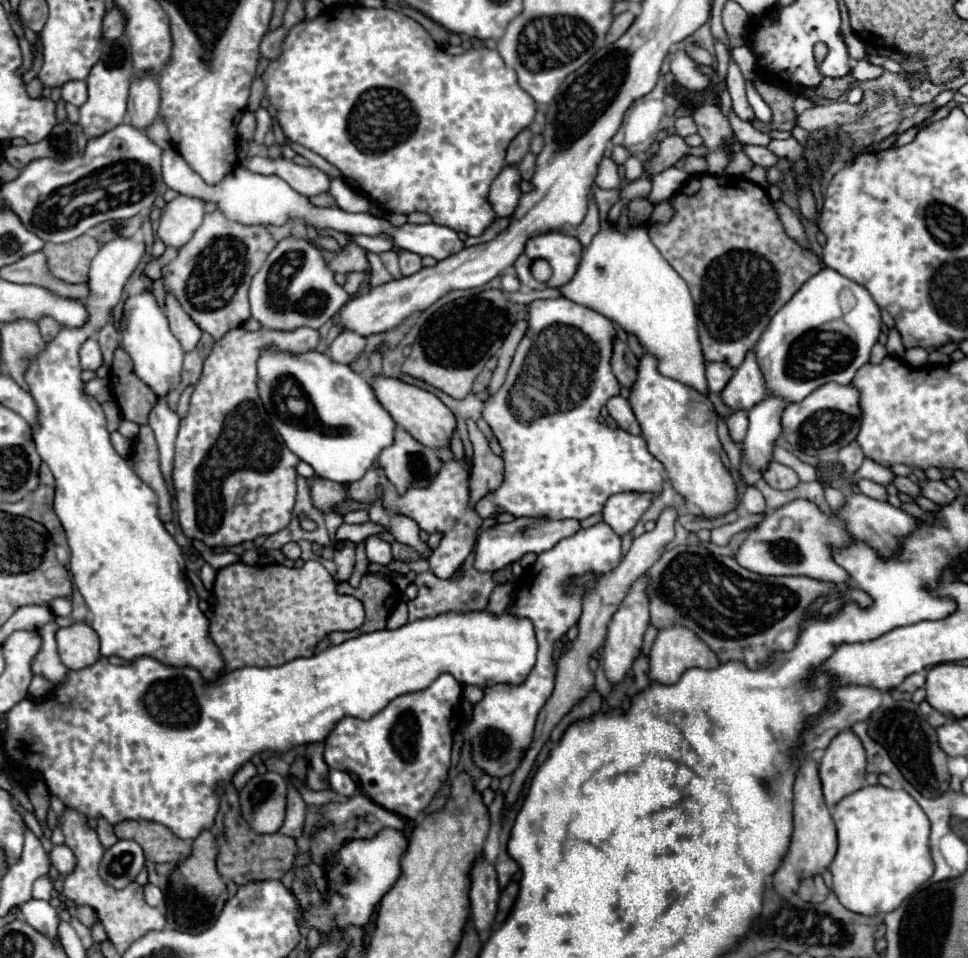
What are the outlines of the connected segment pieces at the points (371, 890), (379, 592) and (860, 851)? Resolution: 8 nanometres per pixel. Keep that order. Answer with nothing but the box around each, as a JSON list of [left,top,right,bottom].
[[304,829,408,933],[338,573,402,639],[830,785,934,915]]

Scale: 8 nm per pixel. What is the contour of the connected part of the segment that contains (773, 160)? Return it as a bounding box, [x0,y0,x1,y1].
[744,145,780,169]

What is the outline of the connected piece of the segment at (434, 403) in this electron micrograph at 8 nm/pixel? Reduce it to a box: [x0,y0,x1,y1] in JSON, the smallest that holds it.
[372,377,456,449]

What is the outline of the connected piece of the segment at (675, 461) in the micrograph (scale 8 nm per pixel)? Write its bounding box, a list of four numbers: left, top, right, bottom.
[630,355,740,517]

